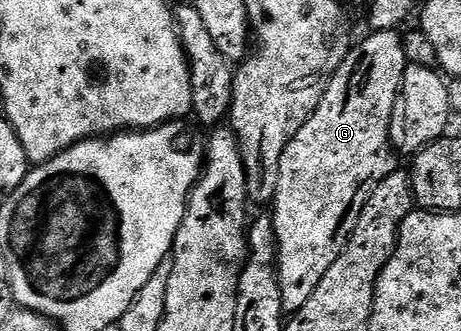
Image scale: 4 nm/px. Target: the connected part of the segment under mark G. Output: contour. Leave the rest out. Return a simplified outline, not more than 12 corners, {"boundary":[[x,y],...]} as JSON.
{"boundary":[[397,30],[357,40],[282,151],[285,314],[397,172]]}

